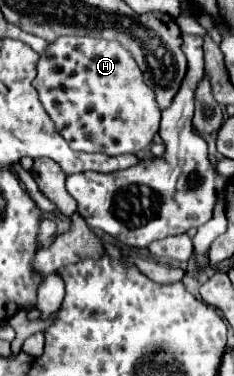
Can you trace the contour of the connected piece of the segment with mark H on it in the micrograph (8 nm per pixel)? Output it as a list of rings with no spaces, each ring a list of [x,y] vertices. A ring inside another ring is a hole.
[[[61,36],[49,44],[47,52],[39,58],[37,76],[33,80],[39,100],[47,114],[59,128],[61,136],[71,144],[71,148],[81,152],[103,152],[109,156],[117,154],[137,154],[151,146],[153,136],[159,130],[161,110],[155,102],[153,90],[143,82],[143,72],[131,54],[121,48],[121,44],[107,42],[103,38],[89,36]]]

